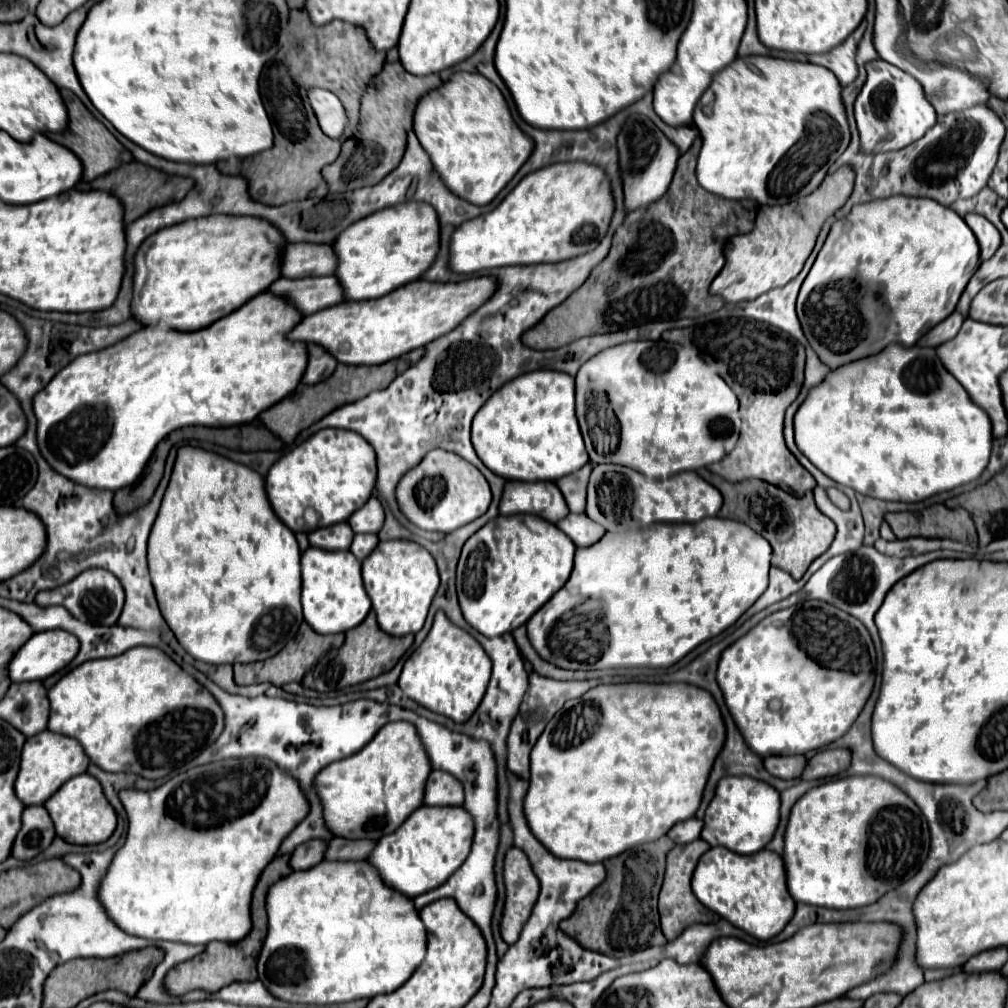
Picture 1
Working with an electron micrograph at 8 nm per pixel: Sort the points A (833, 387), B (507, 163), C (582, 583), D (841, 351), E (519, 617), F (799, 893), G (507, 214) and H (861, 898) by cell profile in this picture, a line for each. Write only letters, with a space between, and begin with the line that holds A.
A
B
C
D
E
F H
G

